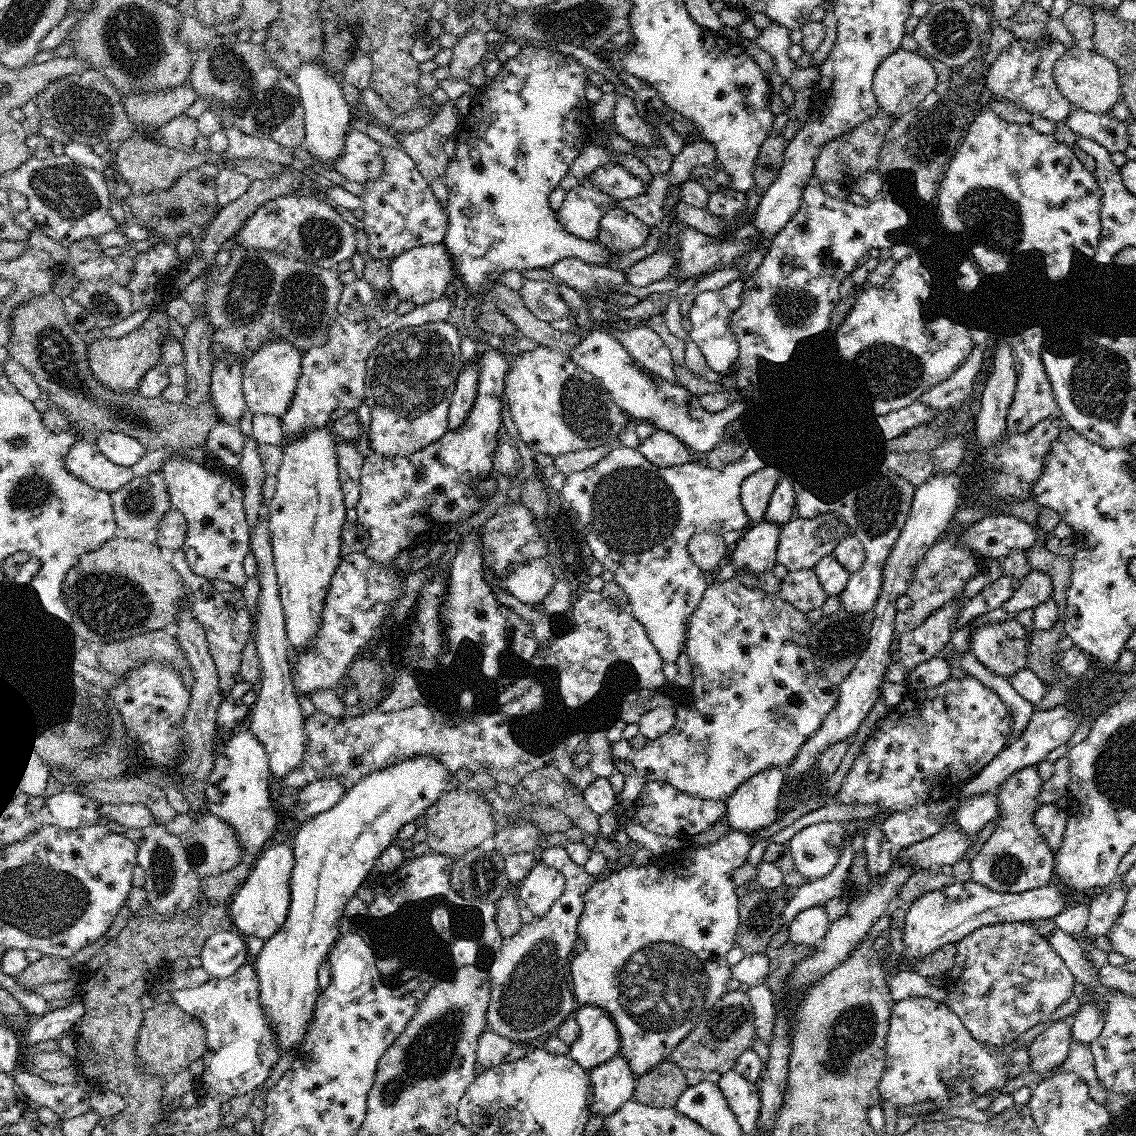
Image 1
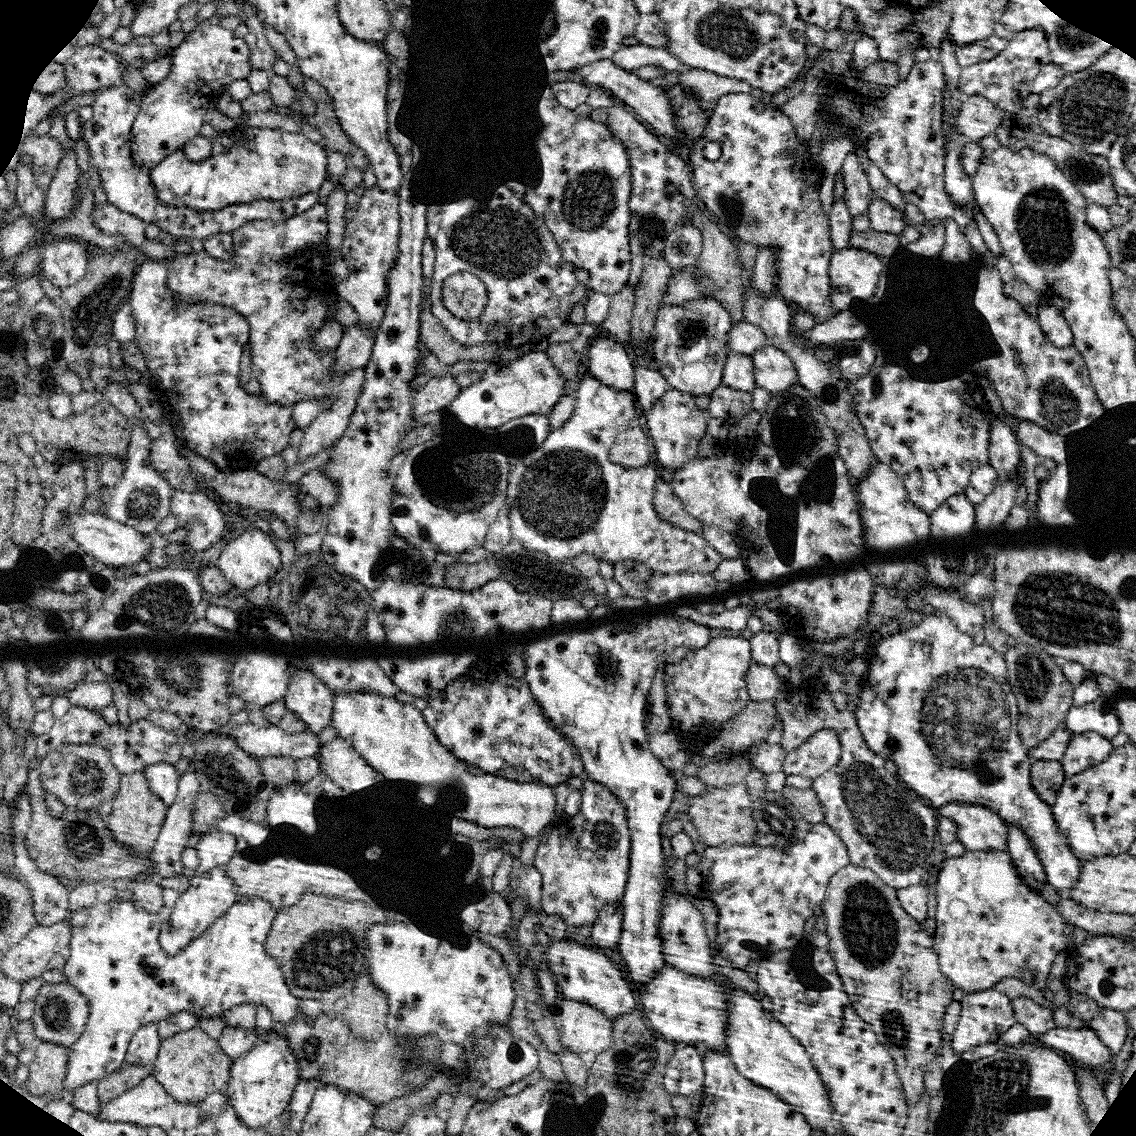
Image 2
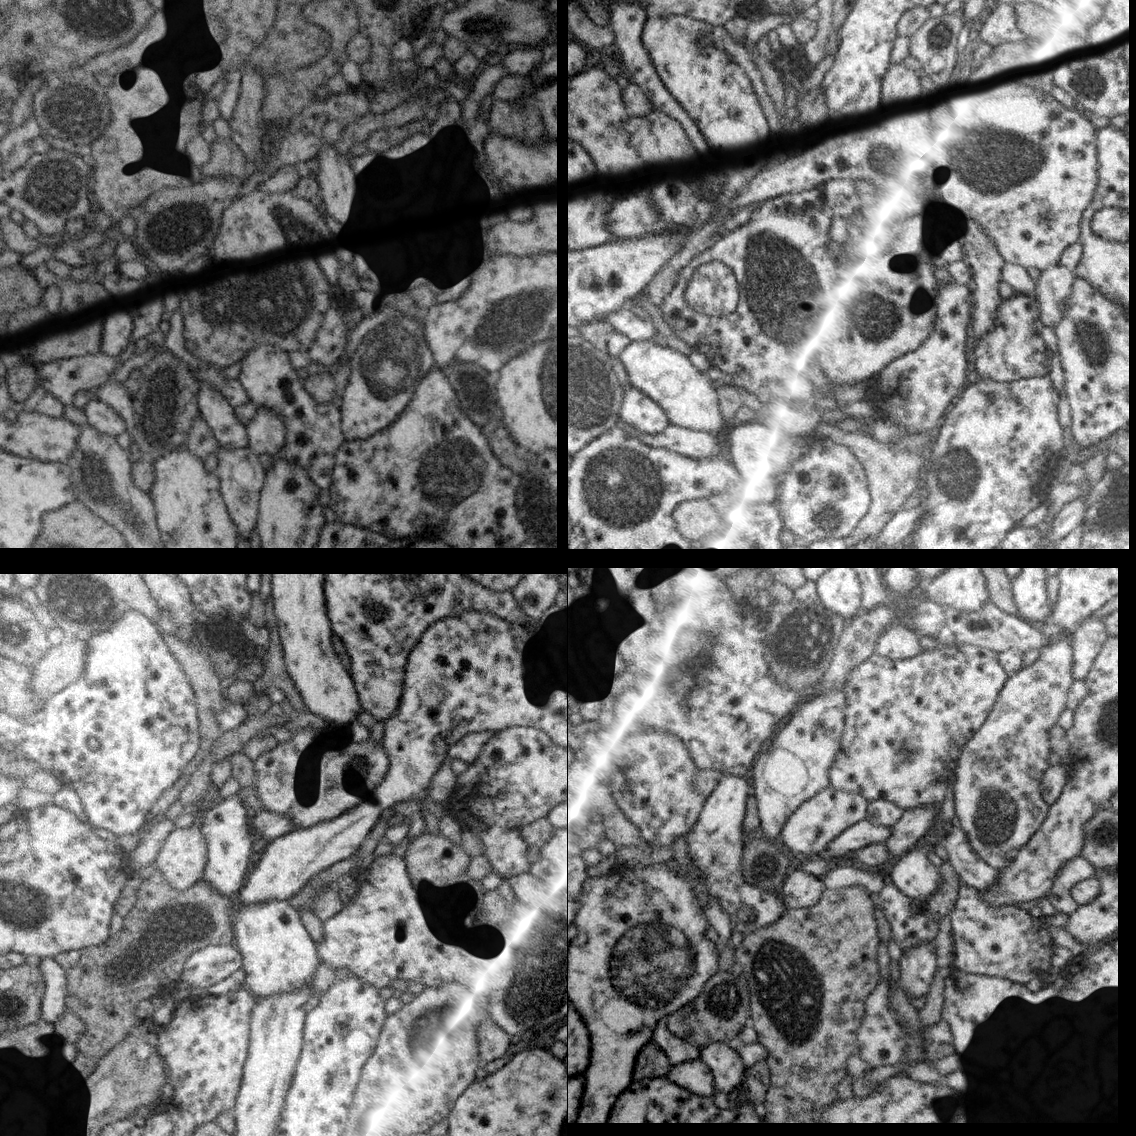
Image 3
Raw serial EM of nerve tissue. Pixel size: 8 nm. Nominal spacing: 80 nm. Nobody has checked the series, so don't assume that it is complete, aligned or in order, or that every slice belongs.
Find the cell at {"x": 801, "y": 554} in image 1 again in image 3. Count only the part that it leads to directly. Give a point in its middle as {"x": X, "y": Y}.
{"x": 828, "y": 495}

